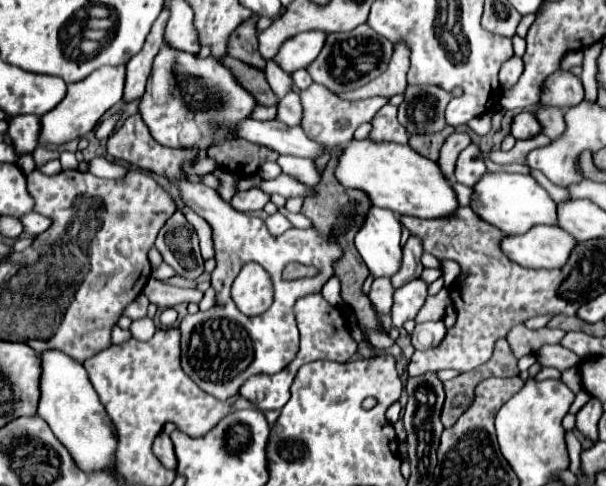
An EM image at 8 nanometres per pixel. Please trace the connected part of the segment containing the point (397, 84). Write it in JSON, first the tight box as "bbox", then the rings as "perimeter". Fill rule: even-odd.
{"bbox":[357,46,409,100],"perimeter":[[[395,46],[389,68],[379,78],[369,82],[367,86],[361,86],[357,90],[357,96],[359,98],[383,96],[383,98],[389,100],[395,94],[405,94],[407,68],[409,68],[409,50],[405,50],[405,46]]]}

